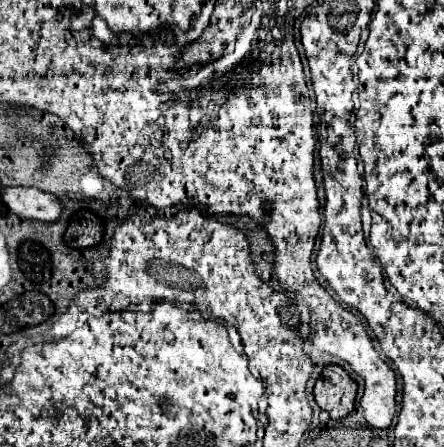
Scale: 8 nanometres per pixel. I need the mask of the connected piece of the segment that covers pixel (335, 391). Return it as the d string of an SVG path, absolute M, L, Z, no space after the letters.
M326 365L322 375L330 381L328 383L318 381L314 387L318 407L326 411L330 419L342 419L348 413L352 413L358 383L338 365Z

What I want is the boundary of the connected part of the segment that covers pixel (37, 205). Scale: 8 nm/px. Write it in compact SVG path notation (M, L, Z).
M8 187L2 191L2 201L18 217L40 219L48 223L58 221L64 209L58 197L30 187Z

